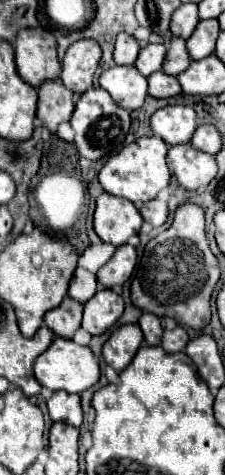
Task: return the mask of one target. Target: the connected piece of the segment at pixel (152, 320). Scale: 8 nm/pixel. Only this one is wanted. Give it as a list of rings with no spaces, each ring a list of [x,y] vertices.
[[[142,313],[140,321],[138,321],[142,333],[144,333],[144,341],[148,345],[160,345],[160,339],[162,339],[162,323],[156,315],[152,313]]]

